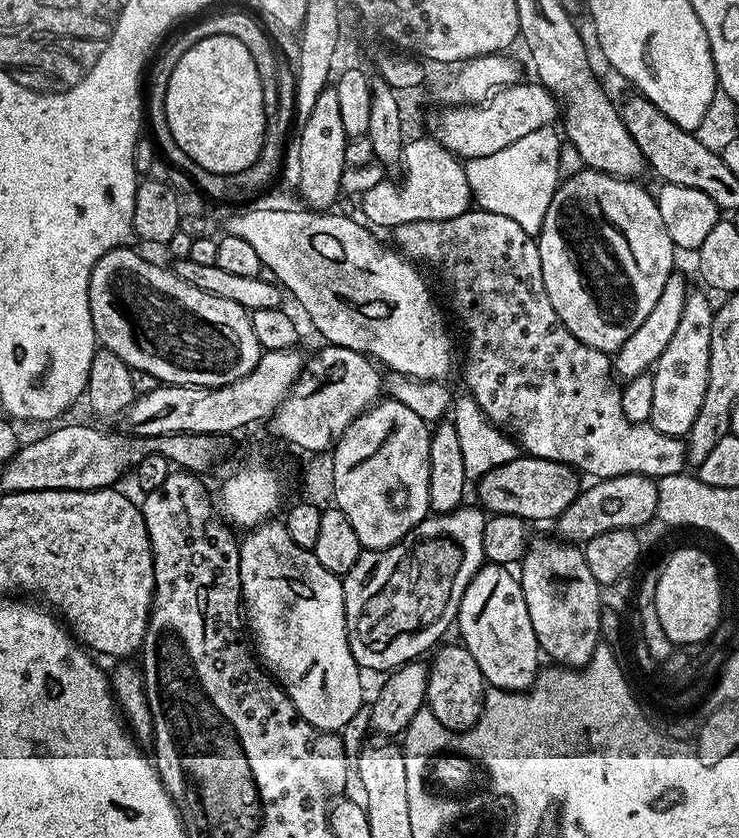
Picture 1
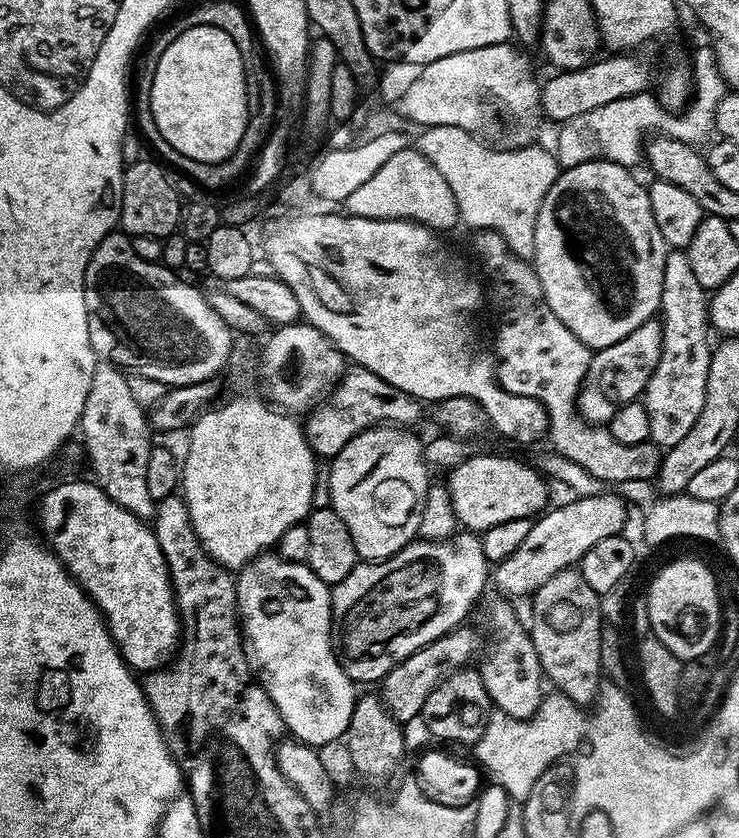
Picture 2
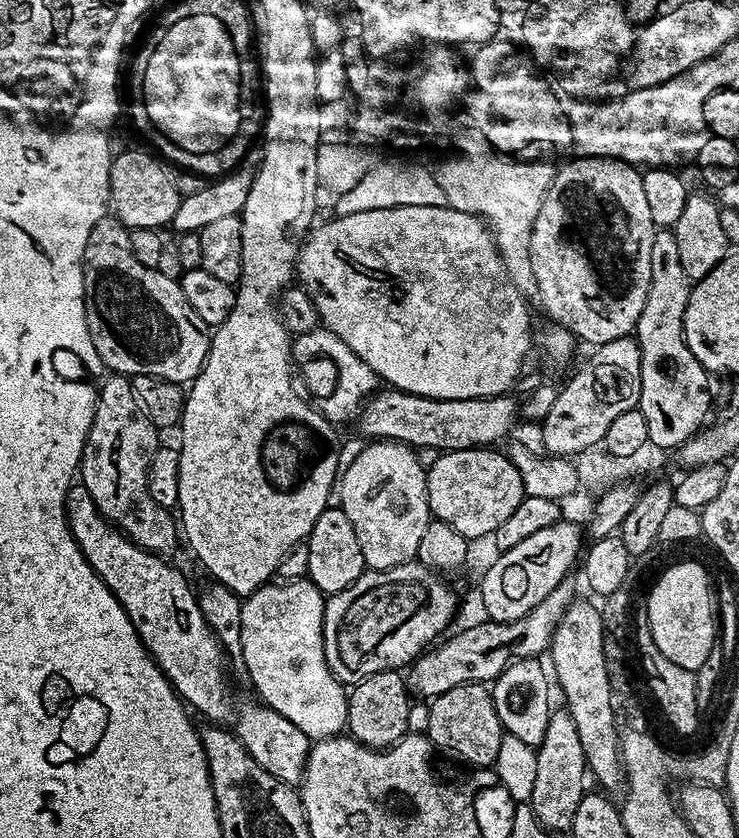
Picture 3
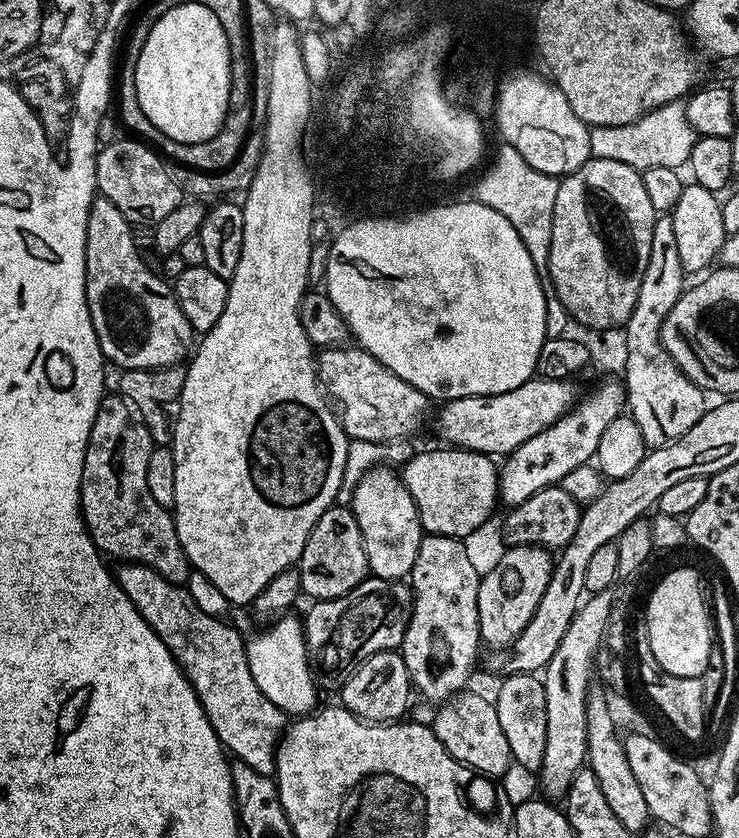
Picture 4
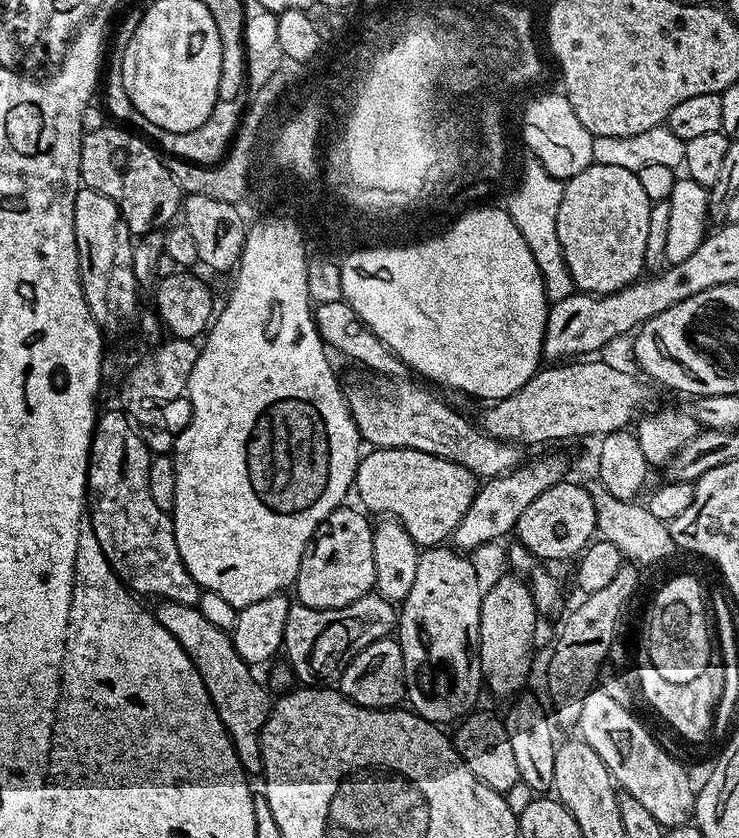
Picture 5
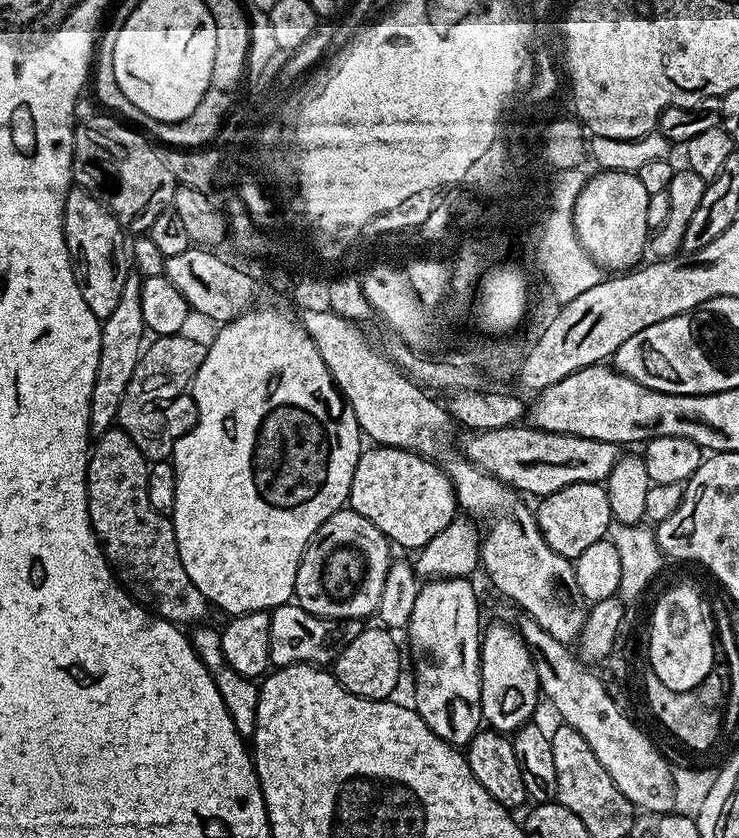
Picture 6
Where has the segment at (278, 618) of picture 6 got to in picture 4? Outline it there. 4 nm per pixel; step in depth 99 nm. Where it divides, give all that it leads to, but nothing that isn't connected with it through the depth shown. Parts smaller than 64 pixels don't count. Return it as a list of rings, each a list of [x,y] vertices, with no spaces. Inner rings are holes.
[[[365,578],[354,590],[333,600],[318,600],[308,613],[303,613],[304,637],[308,651],[308,665],[316,679],[317,689],[339,690],[350,673],[366,658],[379,652],[399,649],[404,641],[406,626],[412,617],[412,590],[398,580]]]

